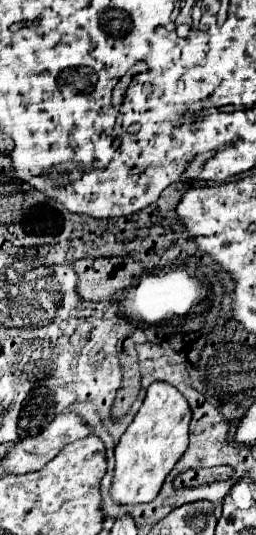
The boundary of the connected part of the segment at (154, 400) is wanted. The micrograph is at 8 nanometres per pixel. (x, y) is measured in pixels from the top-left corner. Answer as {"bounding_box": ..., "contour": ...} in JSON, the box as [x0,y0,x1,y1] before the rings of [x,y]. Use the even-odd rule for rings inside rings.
{"bounding_box":[111,382,191,506],"contour":[[[153,382],[147,388],[147,396],[115,446],[115,472],[111,482],[111,498],[119,506],[135,506],[151,502],[165,482],[165,476],[173,470],[189,444],[189,420],[191,410],[181,392],[167,382]]]}

